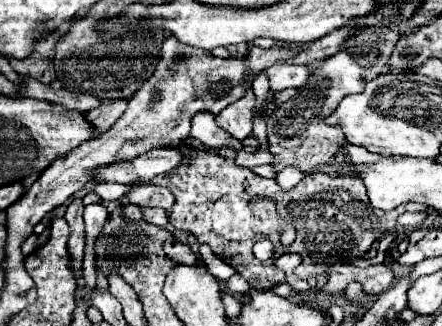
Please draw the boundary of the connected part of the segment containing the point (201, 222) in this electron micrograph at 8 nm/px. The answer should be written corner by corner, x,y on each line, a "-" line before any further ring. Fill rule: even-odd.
179,145
179,149
183,151
183,163
175,171
151,181
151,185
167,187
175,197
174,205
166,211
169,222
176,229
193,233
199,243
207,243
213,253
245,277
253,289
273,289
285,283
285,275
275,269
273,259
259,261
253,255
251,249
261,237
267,237
275,245
277,255
299,253
303,257
303,263
295,269
297,277
309,279
329,273
331,281
321,289
325,293
341,293
351,281
359,281
365,293
379,295
395,283
395,275
385,263
373,265
371,269
345,263
347,259
365,259
375,239
395,229
397,217
405,213
405,205
389,213
373,209
363,181
357,175
331,177
313,173
303,177
291,191
283,191
275,179
257,177
251,169
237,167
235,161
223,159
215,151
199,151
187,145
-
221,199
223,211
219,207
-
289,223
295,225
297,239
291,247
281,249
279,235

